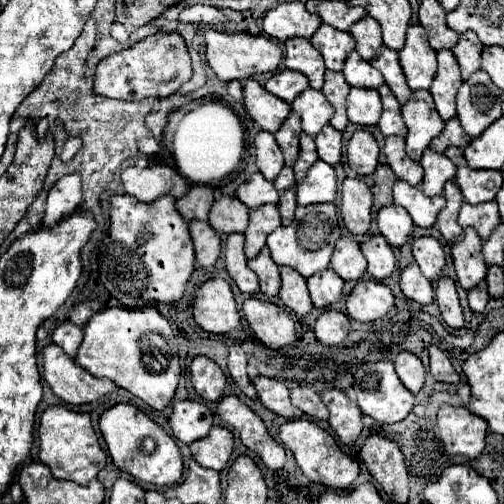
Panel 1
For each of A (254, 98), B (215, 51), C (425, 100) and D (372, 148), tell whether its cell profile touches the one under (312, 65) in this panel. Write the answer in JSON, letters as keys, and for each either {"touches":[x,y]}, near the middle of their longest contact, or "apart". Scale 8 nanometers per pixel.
{"A":"apart","B":{"touches":[283,54]},"C":"apart","D":"apart"}

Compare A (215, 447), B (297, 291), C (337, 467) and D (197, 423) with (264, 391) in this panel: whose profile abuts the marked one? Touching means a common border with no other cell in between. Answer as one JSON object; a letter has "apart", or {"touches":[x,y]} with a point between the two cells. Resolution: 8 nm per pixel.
{"A":"apart","B":"apart","C":{"touches":[295,418]},"D":"apart"}

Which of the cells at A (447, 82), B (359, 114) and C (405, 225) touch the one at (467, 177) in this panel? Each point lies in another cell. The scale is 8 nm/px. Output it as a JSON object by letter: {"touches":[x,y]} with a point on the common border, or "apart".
{"A":"apart","B":"apart","C":"apart"}

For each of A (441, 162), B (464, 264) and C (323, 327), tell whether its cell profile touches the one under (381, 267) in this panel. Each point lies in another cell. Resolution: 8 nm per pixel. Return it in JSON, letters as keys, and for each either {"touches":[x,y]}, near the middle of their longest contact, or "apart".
{"A":"apart","B":"apart","C":"apart"}

